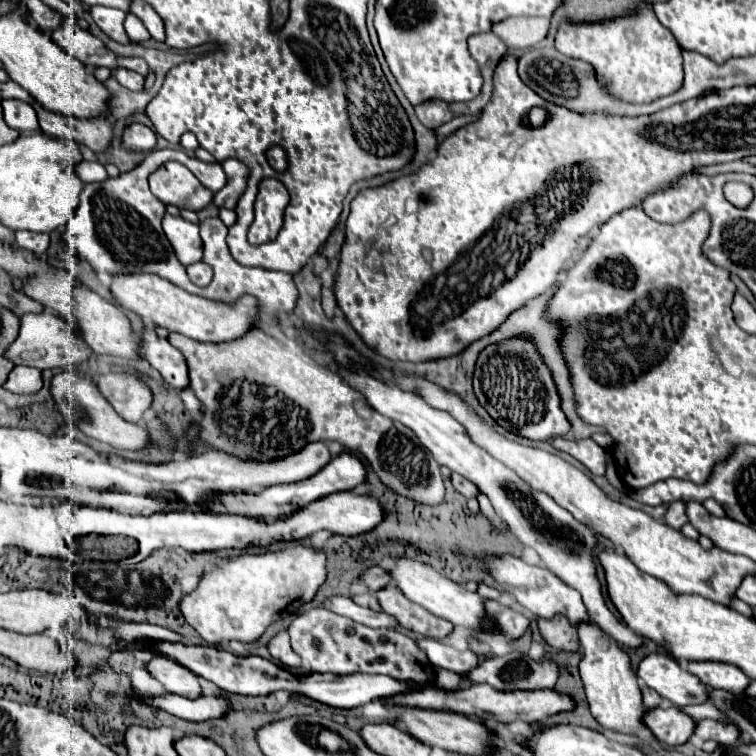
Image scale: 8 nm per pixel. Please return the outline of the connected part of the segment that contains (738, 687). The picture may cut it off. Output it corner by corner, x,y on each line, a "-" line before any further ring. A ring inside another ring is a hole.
689,662
687,670
709,688
719,688
731,694
743,694
751,680
733,664
723,662

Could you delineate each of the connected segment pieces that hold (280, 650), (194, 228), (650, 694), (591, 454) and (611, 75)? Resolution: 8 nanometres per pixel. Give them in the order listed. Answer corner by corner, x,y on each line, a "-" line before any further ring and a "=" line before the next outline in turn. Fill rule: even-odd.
279,632
279,634
267,644
267,650
269,650
269,654
273,656
273,660
277,660
277,662
283,664
283,666
291,666
291,668
299,668
299,666
301,666
301,658
293,652
287,632
=
163,216
163,230
169,238
179,262
189,266
203,258
203,242
199,236
199,226
181,216
=
647,686
641,688
641,694
643,694
643,704
645,704
647,708
661,706
661,702
663,702
663,698
661,698
657,692
653,692
651,688
647,688
=
555,438
551,442
557,450
571,454
573,458
577,458
583,466
589,468
591,474
595,476
603,476
605,474
605,458
607,452
595,442
595,440
569,440
569,438
=
647,4
635,16
603,24
561,24
555,48
593,66
599,84
615,98
629,104
647,104
675,94
683,86
683,56
675,36
657,20

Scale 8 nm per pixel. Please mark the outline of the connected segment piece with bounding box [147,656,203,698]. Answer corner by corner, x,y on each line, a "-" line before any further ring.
153,656
147,664
147,670
167,688
167,692
187,698
199,698
203,694
199,676
189,672
189,668
177,664
177,660
169,660
167,656

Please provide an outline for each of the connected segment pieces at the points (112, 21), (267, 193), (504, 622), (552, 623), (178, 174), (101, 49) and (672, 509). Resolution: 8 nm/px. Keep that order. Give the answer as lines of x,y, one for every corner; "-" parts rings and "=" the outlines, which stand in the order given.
93,6
91,8
91,16
95,20
95,24
115,42
127,44
129,36
123,28
123,22
127,18
127,12
119,10
119,8
105,8
105,6
=
277,178
261,180
255,198
253,224
247,234
251,245
259,246
275,239
283,224
283,210
287,204
289,192
=
487,600
485,606
491,612
491,616
497,620
497,624
501,624
501,628
505,628
503,636
519,638
519,636
525,634
525,630
531,624
531,620
525,614
521,614
521,612
509,608
509,606
503,606
503,604
495,602
495,600
=
563,614
553,616
553,618
539,618
537,620
539,632
557,650
563,652
577,652
579,650
579,638
577,638
577,628
565,620
=
167,162
149,176
151,192
165,204
177,208
201,210
213,202
213,192
205,188
189,168
179,162
=
65,20
63,28
51,32
51,38
61,44
71,56
81,60
83,64
91,66
107,66
107,68
129,68
133,72
139,72
141,76
147,76
149,66
143,58
117,58
99,38
95,38
89,30
79,28
77,24
71,26
71,20
=
673,502
669,504
667,514
663,516
663,522
667,526
673,526
675,530
681,530
681,526
687,522
687,514
685,514
685,502

